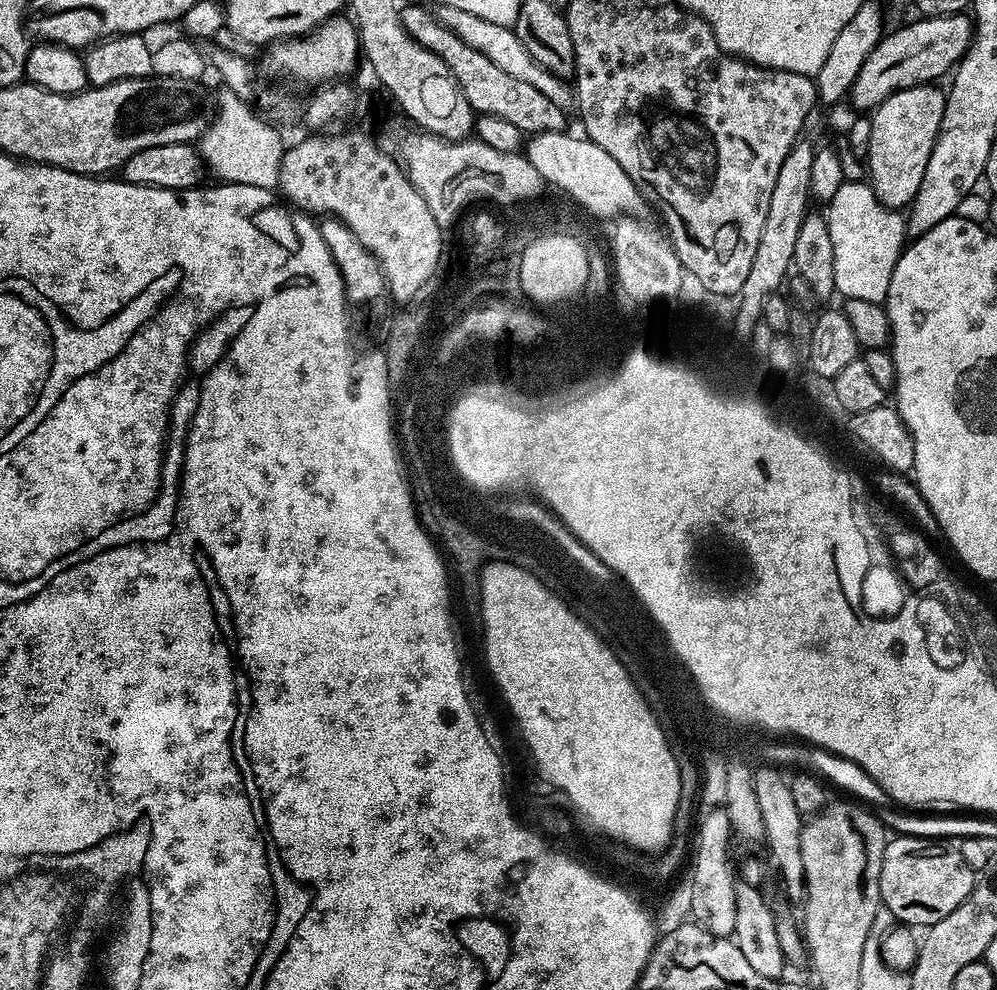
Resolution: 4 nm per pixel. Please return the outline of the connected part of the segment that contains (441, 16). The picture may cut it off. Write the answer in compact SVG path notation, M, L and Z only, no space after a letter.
M442 2L437 3L434 15L438 22L442 22L442 26L446 26L446 30L458 34L458 38L462 38L462 42L466 42L468 46L474 46L474 50L478 50L478 54L486 54L486 58L490 58L490 62L494 62L494 66L498 66L498 70L511 74L514 78L522 78L522 82L530 82L530 86L534 86L534 90L540 91L541 94L546 94L546 98L550 98L550 102L554 102L554 106L565 110L573 107L573 85L567 79L550 74L550 70L546 70L541 64L534 62L530 50L526 50L526 46L522 46L515 27L498 26L498 22L478 18L478 14L458 10L458 6L446 6Z

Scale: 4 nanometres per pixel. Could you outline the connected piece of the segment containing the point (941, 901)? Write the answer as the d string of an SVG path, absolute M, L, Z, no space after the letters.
M906 836L889 839L884 845L882 874L880 875L880 898L883 907L897 916L904 926L927 926L946 918L950 910L958 906L970 894L976 884L973 865L964 861L959 847L941 842L936 838Z

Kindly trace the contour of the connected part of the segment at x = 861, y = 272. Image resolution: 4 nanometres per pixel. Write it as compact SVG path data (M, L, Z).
M867 183L841 184L838 194L827 201L826 219L834 246L834 282L844 300L862 298L884 304L890 278L901 252L906 247L906 220L895 208L887 208Z

